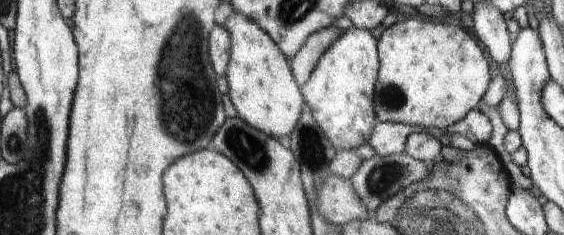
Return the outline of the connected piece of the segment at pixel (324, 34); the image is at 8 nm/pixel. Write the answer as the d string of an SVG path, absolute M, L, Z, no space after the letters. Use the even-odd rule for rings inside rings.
M334 25L317 31L298 51L297 57L290 60L293 63L294 79L299 84L304 85L308 81L320 57L334 45L336 39L340 39L340 35L344 35L344 32Z

